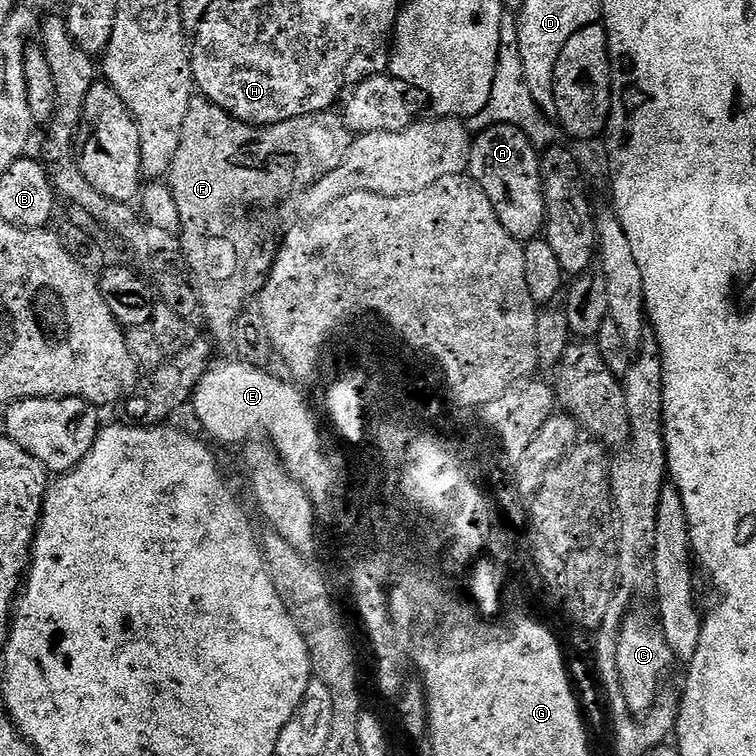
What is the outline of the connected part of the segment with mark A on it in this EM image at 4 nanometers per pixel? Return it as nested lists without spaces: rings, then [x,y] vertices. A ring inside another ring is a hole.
[[[492,124],[485,132],[475,133],[466,153],[466,172],[473,184],[480,188],[494,206],[494,214],[515,240],[527,242],[537,239],[544,230],[544,183],[540,177],[540,156],[531,144],[509,124]]]

